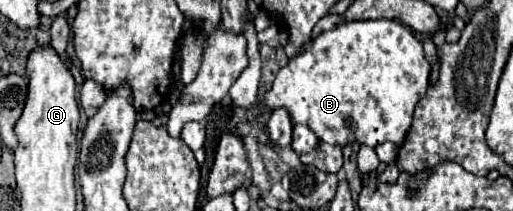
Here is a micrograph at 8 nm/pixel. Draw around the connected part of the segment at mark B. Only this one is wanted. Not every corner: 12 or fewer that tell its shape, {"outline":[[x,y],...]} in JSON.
{"outline":[[394,19],[320,33],[262,105],[324,143],[400,145],[426,95]]}

